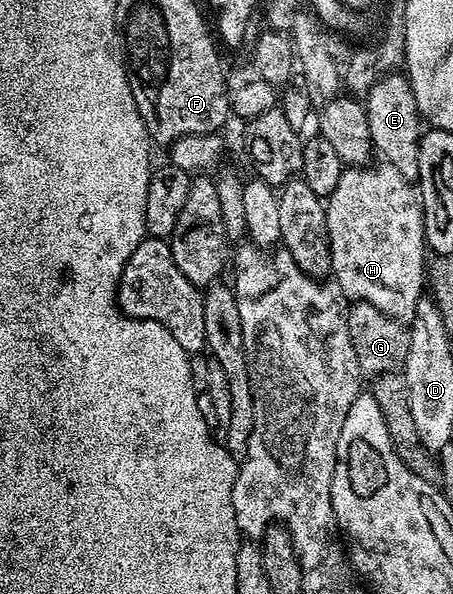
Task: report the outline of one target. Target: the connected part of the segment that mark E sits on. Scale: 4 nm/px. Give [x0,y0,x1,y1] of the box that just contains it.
[366,74,422,182]

